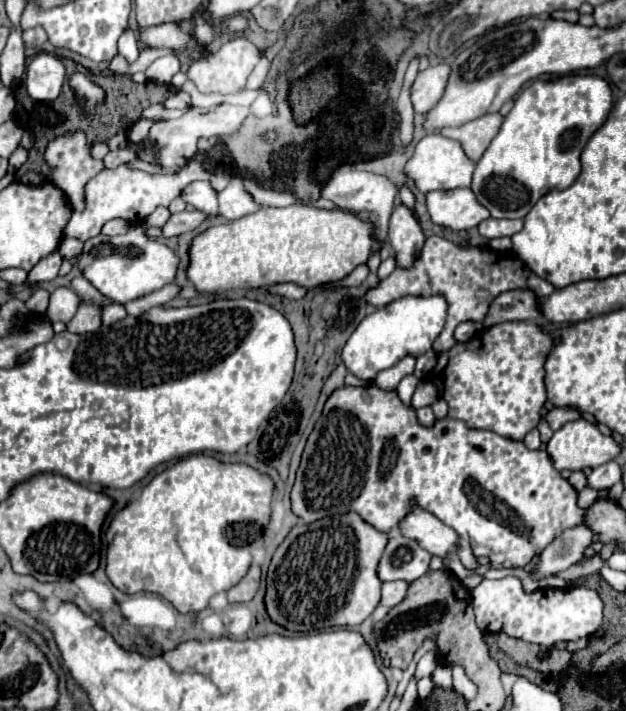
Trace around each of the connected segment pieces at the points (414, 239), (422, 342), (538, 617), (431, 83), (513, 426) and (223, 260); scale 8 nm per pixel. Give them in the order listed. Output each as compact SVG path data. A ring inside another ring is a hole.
M400 204L390 218L390 230L388 240L394 250L396 266L408 268L416 260L416 254L420 254L426 238L424 232L414 216L412 210L408 210L404 204Z
M406 296L388 306L378 308L370 316L366 316L360 326L354 330L350 340L342 350L342 360L354 376L362 380L374 378L380 370L394 366L404 356L422 356L432 350L432 342L442 332L446 324L446 300L442 296L416 298Z
M516 576L500 580L482 580L472 590L472 608L476 624L482 632L506 632L508 636L540 644L554 646L556 642L572 642L592 636L602 626L602 600L596 590L588 588L546 588L536 592L522 592Z
M436 64L428 66L426 70L420 70L416 74L414 84L410 86L410 100L416 114L426 114L436 106L436 102L442 98L446 82L448 82L450 66L448 64Z
M502 322L488 330L482 330L482 338L476 336L470 342L456 342L452 350L438 354L438 362L430 372L430 382L438 388L438 396L448 404L448 416L452 420L466 422L468 428L490 430L510 440L524 440L526 432L538 426L540 410L546 402L544 388L544 362L558 340L532 322Z
M302 204L286 208L260 208L240 220L212 226L194 236L190 244L190 264L186 270L188 280L202 294L218 294L228 290L264 288L280 282L296 282L304 288L314 288L324 282L336 282L346 278L356 266L366 264L372 250L380 248L378 240L370 238L372 224L358 220L344 210L320 210Z

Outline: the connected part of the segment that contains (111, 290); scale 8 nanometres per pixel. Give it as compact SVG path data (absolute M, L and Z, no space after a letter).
M130 226L130 230L120 236L100 234L90 238L84 242L84 248L78 256L78 268L82 276L92 282L96 290L118 304L136 300L154 290L160 290L164 284L170 284L174 280L176 266L178 258L174 250L154 238L148 238L142 226Z

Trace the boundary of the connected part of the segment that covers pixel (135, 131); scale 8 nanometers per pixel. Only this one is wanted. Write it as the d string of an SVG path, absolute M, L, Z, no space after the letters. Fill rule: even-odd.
M141 118L133 125L127 135L127 145L126 148L129 149L133 144L142 143L148 134L148 130L154 124L154 120L148 120L146 118Z

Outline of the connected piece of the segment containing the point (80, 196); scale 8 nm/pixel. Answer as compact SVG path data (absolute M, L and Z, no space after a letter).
M62 134L62 136L56 136L54 140L48 142L46 152L44 152L44 160L46 160L48 168L50 168L46 178L62 194L66 194L68 204L70 204L70 208L74 212L76 210L84 210L84 206L80 206L80 200L84 200L84 186L86 186L86 182L92 176L96 176L104 168L104 162L92 158L90 152L92 152L92 146L88 144L88 140L84 140L84 134Z

